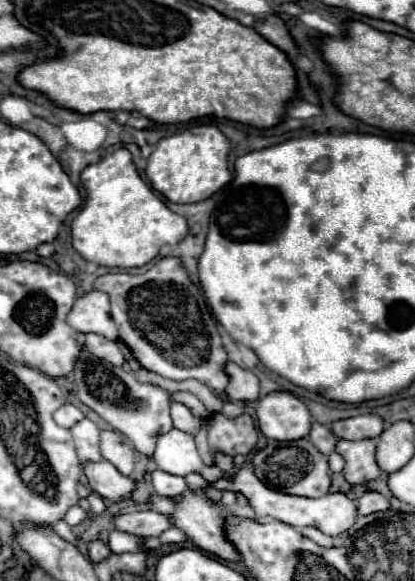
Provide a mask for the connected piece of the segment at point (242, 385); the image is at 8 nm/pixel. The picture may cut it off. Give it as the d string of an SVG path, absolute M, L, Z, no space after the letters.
M226 362L224 372L230 378L230 384L226 388L226 396L230 400L248 402L248 400L258 398L258 378L250 370L246 370L234 362Z

